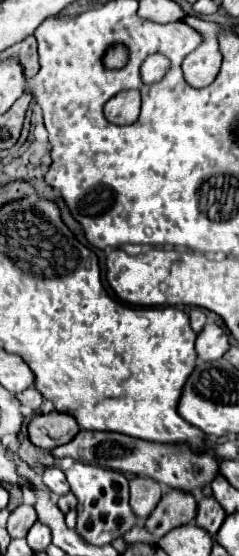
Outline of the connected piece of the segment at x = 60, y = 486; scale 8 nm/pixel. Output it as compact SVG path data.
M46 468L44 474L42 474L42 480L44 480L44 484L46 484L52 492L56 492L58 496L70 492L70 486L68 486L68 482L66 482L66 476L64 476L64 472L62 472L60 468Z

